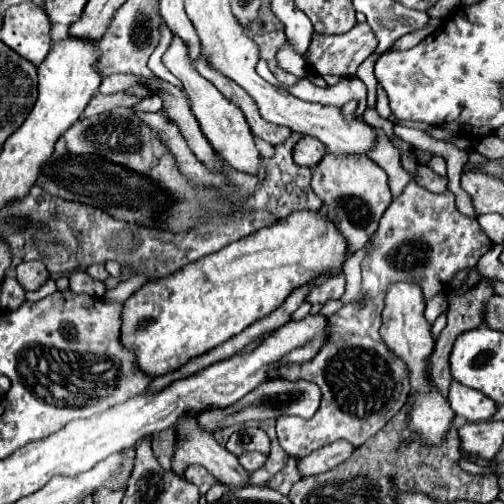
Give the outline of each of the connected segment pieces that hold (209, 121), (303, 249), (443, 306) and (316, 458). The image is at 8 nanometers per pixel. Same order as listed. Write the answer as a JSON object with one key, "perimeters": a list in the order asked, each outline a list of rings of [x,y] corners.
{"perimeters":[[[[173,38],[169,52],[165,52],[163,56],[163,64],[165,68],[177,76],[183,82],[185,94],[189,96],[189,104],[191,104],[191,112],[195,114],[201,132],[205,134],[205,138],[209,140],[211,148],[235,170],[245,172],[245,174],[253,174],[259,176],[259,168],[261,168],[261,160],[259,160],[259,150],[255,146],[253,134],[249,130],[249,124],[245,120],[245,116],[239,112],[239,108],[227,100],[225,96],[221,96],[221,92],[217,92],[217,88],[213,88],[213,84],[209,84],[209,80],[205,80],[195,68],[193,64],[189,64],[189,56],[185,52],[185,44],[181,44],[177,38]]],[[[319,210],[293,212],[287,218],[277,220],[273,226],[261,228],[251,236],[227,244],[215,254],[203,256],[201,260],[185,264],[181,270],[165,278],[141,286],[123,306],[121,340],[129,350],[135,352],[137,364],[143,368],[143,372],[147,372],[151,378],[163,376],[181,368],[191,358],[223,344],[249,324],[265,318],[279,308],[293,290],[311,284],[317,276],[339,276],[349,256],[351,252],[341,230],[327,218],[327,214],[321,214]]],[[[441,294],[441,296],[435,296],[433,300],[427,302],[427,308],[425,308],[425,318],[429,318],[429,322],[433,324],[435,318],[447,310],[447,296]]],[[[335,442],[329,446],[319,448],[317,452],[311,452],[309,456],[303,456],[297,460],[297,470],[301,478],[309,478],[321,472],[327,472],[347,460],[353,452],[353,446],[349,442]]]]}

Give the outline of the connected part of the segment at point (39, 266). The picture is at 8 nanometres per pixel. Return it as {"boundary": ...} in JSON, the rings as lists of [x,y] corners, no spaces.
{"boundary":[[[33,260],[33,262],[23,262],[15,268],[17,272],[17,280],[25,290],[39,290],[47,280],[49,280],[49,272],[45,268],[43,262]]]}

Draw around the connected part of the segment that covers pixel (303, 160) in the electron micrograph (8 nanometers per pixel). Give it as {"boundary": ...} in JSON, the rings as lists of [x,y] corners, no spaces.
{"boundary":[[[303,136],[297,144],[295,144],[295,150],[293,150],[293,160],[301,166],[307,166],[307,168],[313,168],[321,162],[321,158],[327,154],[327,146],[321,144],[317,138],[311,138],[311,136]]]}

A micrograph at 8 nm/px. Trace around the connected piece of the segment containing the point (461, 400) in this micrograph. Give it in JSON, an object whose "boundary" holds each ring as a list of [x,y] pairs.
{"boundary":[[[455,380],[451,382],[449,404],[451,404],[451,410],[457,416],[467,418],[467,422],[483,422],[497,412],[497,404],[491,398]]]}

